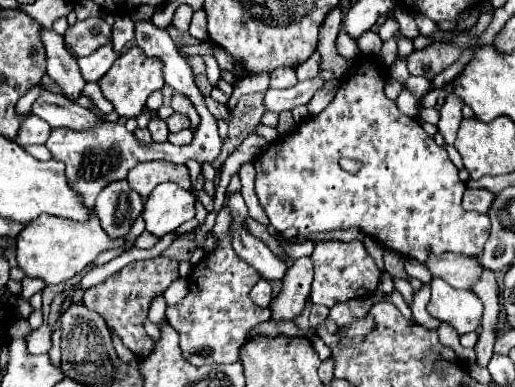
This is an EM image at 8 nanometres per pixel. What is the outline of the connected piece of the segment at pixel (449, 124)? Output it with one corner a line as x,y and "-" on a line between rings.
451,93
451,95
445,97
443,107
439,109
441,119
439,119
437,127
439,127
439,133
443,135
443,139
445,139
447,145
451,145
455,141
457,129
459,129
459,125
463,121
463,105
465,105
463,99
457,97
455,93

